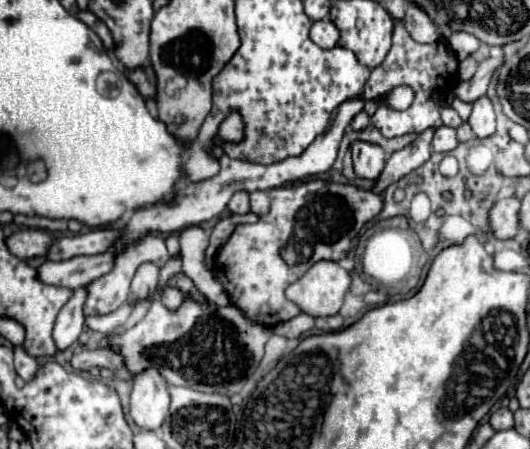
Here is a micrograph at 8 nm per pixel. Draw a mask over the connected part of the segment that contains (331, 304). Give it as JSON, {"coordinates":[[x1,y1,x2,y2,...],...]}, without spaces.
{"coordinates":[[316,262,300,280,286,288,286,298,292,300,304,314,334,316,338,314,344,294,350,288,350,274,338,262]]}

